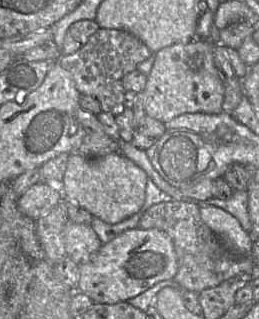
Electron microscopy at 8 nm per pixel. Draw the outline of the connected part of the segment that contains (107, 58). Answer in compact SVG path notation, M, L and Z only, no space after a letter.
M99 28L78 51L70 55L62 55L58 61L71 74L80 94L93 96L100 102L102 111L117 116L126 108L124 76L137 69L139 63L152 55L151 50L130 32Z

